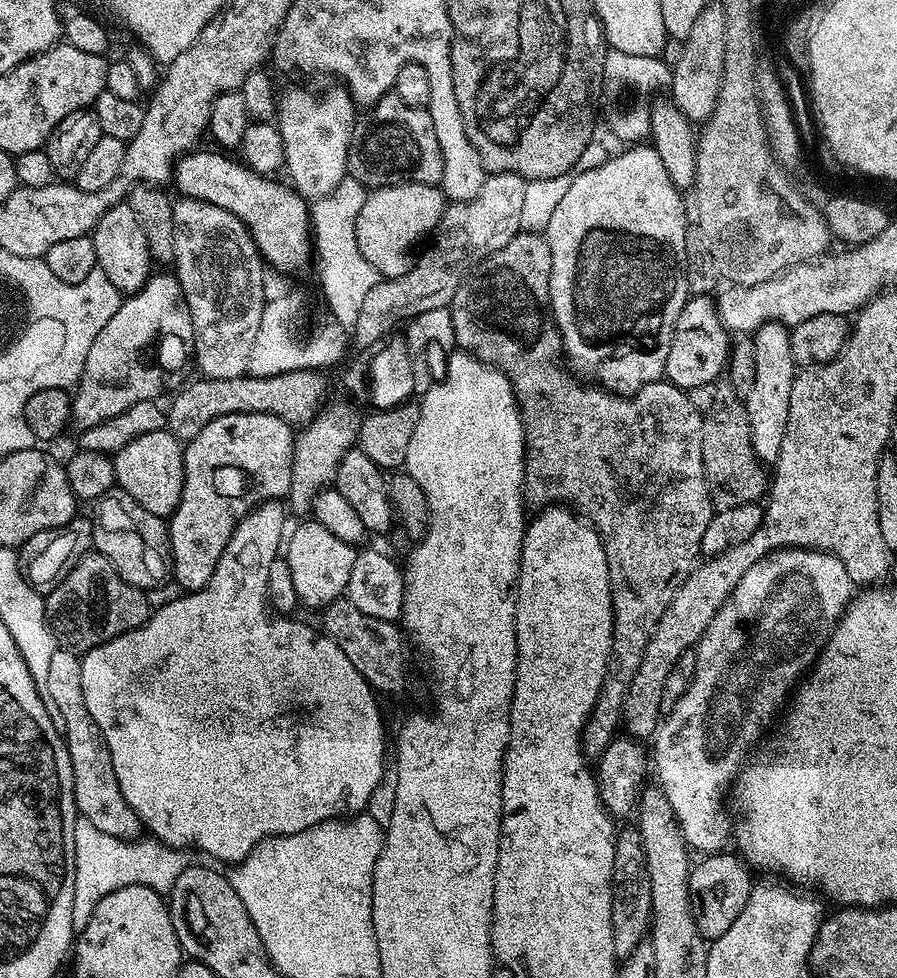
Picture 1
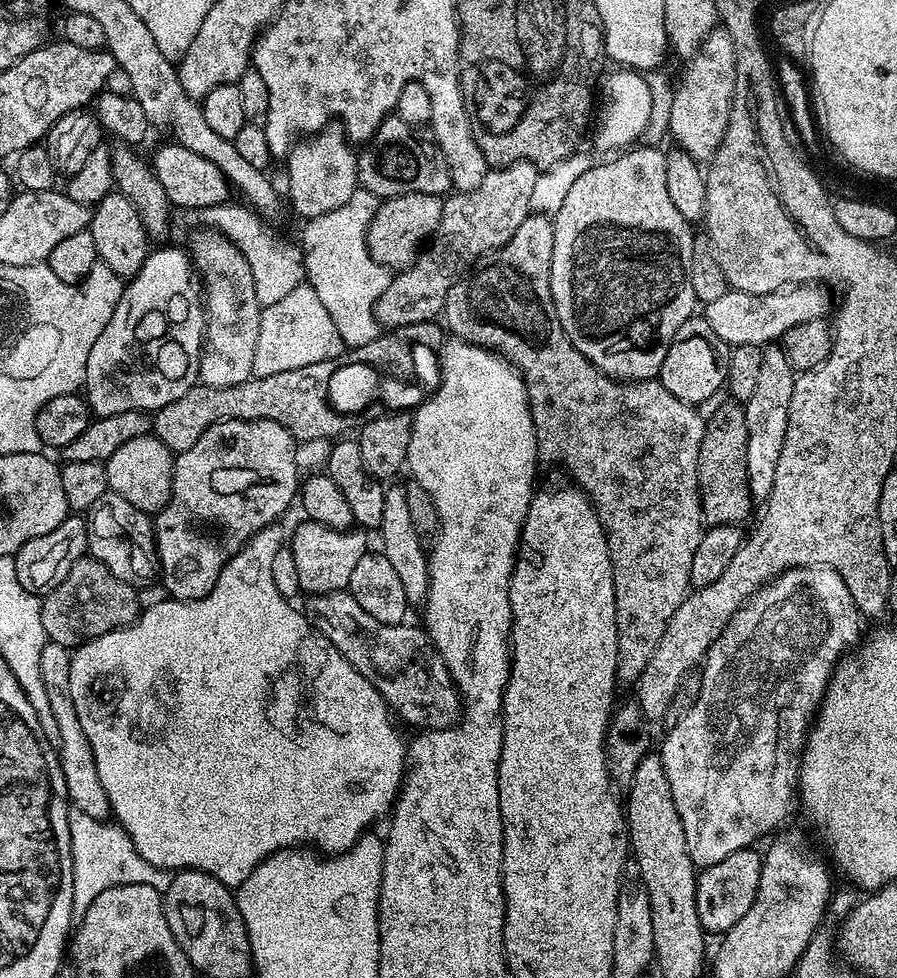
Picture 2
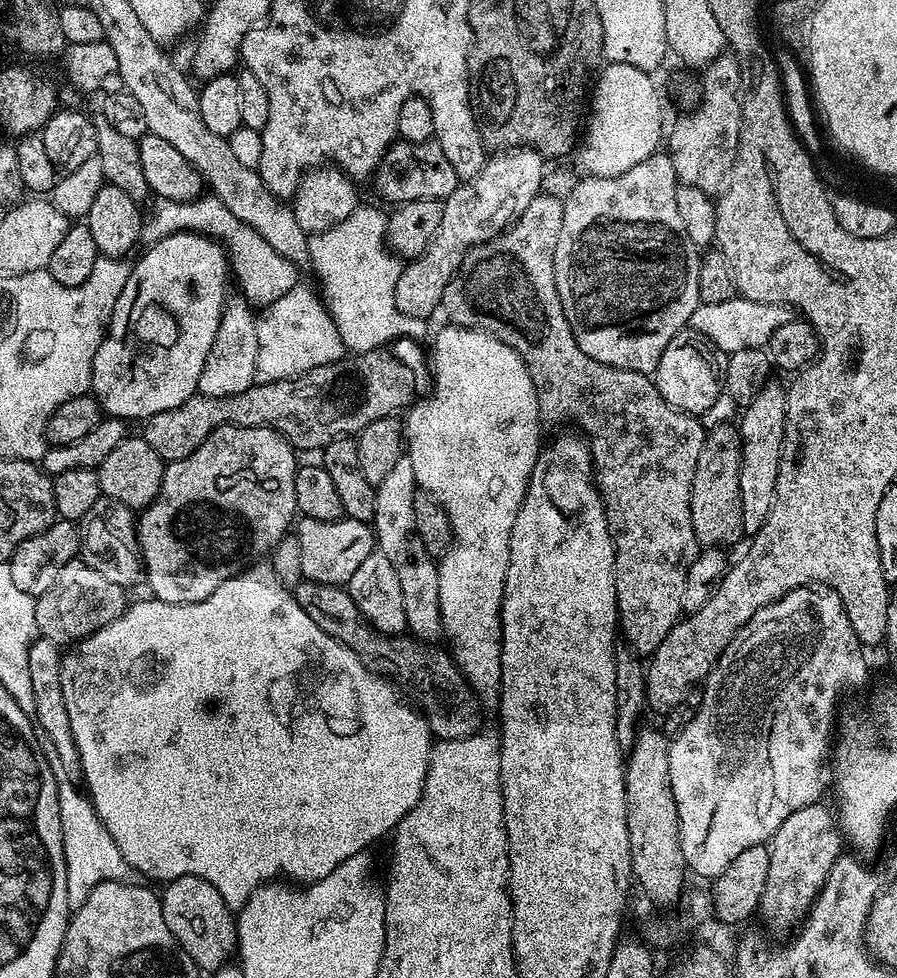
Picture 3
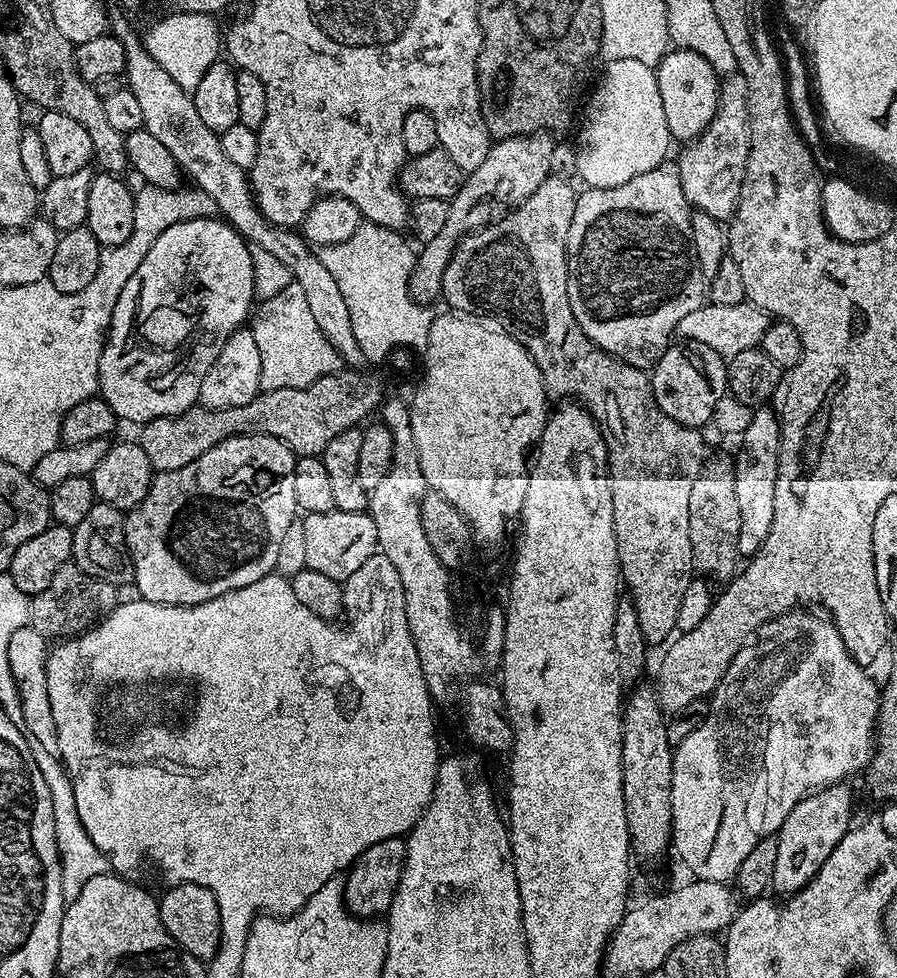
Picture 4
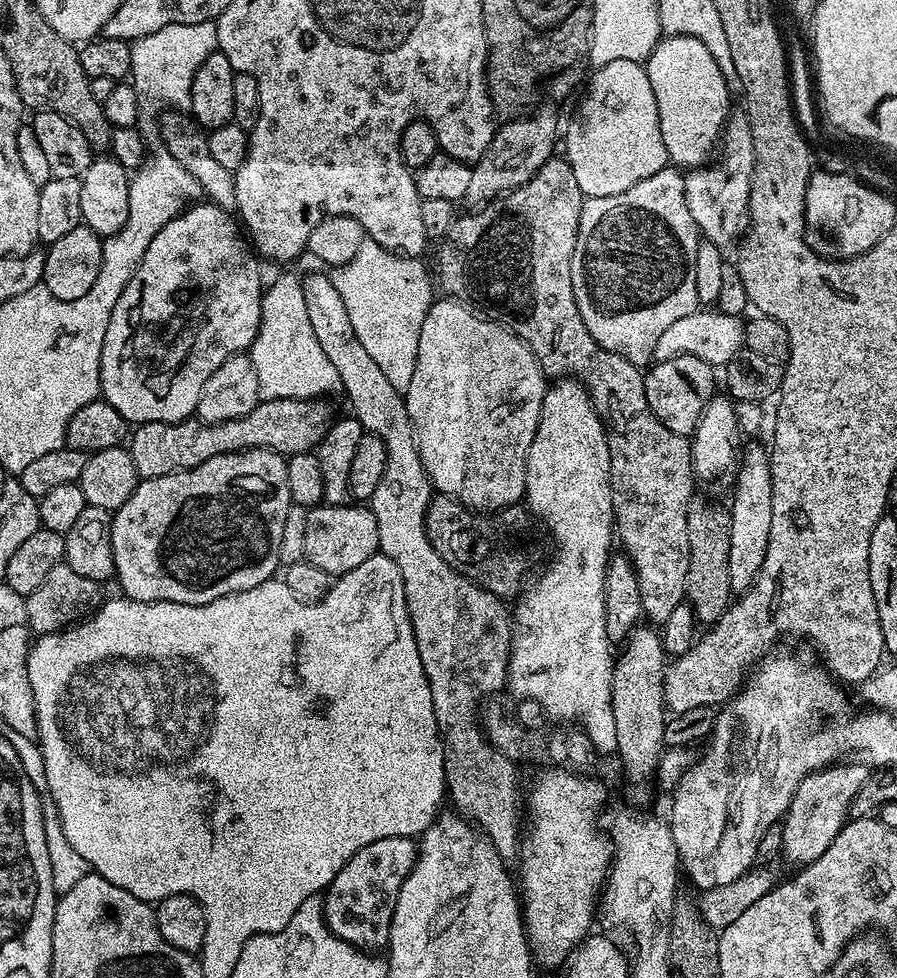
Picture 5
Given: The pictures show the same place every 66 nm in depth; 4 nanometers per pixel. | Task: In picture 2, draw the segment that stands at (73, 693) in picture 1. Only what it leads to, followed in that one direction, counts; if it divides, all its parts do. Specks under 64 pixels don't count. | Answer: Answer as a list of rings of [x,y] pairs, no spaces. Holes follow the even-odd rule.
[[[45,642],[42,646],[40,659],[40,674],[42,686],[46,688],[46,698],[50,700],[50,710],[56,723],[55,735],[60,735],[58,740],[58,755],[62,774],[66,778],[66,790],[71,807],[82,810],[82,814],[90,814],[90,818],[107,821],[112,807],[106,798],[106,790],[102,790],[102,782],[98,778],[98,770],[94,766],[94,754],[90,750],[90,742],[86,734],[82,734],[82,726],[78,722],[78,714],[74,710],[74,702],[68,693],[70,686],[70,662],[72,652],[60,644]]]

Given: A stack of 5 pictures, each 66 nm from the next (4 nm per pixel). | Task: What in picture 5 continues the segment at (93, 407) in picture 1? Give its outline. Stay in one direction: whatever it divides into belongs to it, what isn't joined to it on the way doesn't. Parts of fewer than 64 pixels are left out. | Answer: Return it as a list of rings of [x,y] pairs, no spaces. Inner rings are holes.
[[[201,202],[191,205],[170,222],[166,222],[166,226],[162,226],[158,234],[154,234],[154,242],[146,246],[146,254],[142,254],[142,262],[138,270],[134,270],[134,278],[126,282],[126,290],[122,290],[122,298],[118,298],[118,306],[114,306],[114,314],[110,314],[110,326],[102,342],[102,358],[100,359],[100,396],[102,399],[110,406],[114,406],[114,410],[118,410],[118,414],[122,414],[122,418],[132,426],[146,422],[173,424],[179,420],[189,419],[198,406],[198,398],[202,394],[202,386],[206,386],[206,378],[210,378],[210,374],[214,374],[214,370],[218,370],[218,366],[222,366],[222,362],[226,362],[230,357],[247,353],[255,341],[260,326],[262,287],[259,272],[261,265],[257,253],[242,235],[241,225],[234,219],[233,213],[219,208],[214,203]]]

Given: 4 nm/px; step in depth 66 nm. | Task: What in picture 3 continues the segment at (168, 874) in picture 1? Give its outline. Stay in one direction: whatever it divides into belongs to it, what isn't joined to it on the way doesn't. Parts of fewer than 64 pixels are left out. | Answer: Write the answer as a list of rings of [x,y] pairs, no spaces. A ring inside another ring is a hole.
[[[63,779],[56,783],[58,810],[62,822],[62,850],[66,862],[66,898],[68,907],[72,910],[80,908],[82,902],[90,898],[90,890],[94,890],[94,886],[107,880],[127,881],[130,875],[126,858],[122,858],[122,850],[118,850],[114,838],[92,809],[92,801],[76,787],[70,780]]]

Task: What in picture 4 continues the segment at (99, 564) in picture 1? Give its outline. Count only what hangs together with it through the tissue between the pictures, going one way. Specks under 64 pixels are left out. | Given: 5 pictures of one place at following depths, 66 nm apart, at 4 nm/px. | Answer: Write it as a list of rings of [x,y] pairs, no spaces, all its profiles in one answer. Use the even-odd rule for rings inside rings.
[[[63,564],[50,578],[50,586],[31,597],[28,605],[28,623],[49,642],[60,642],[65,638],[80,635],[100,623],[112,612],[118,603],[115,583],[98,576],[86,574],[77,564]]]

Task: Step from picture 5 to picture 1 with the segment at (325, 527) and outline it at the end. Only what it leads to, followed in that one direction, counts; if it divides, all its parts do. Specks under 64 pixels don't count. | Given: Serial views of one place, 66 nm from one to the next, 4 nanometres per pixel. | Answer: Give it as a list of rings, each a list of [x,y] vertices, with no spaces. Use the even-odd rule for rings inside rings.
[[[305,519],[305,524],[300,524],[292,532],[292,537],[286,540],[286,559],[290,566],[290,575],[294,578],[294,590],[297,601],[308,608],[323,610],[334,601],[341,599],[348,588],[348,583],[353,583],[354,573],[357,571],[356,557],[357,549],[353,545],[342,542],[340,538],[334,538],[330,530],[325,530],[316,520]]]

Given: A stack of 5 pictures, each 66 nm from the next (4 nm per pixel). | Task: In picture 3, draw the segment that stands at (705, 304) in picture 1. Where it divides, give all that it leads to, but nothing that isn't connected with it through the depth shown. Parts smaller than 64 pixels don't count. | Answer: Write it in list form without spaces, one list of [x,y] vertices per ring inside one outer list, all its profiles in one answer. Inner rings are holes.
[[[685,330],[674,334],[670,338],[670,346],[662,350],[662,358],[658,358],[658,366],[654,373],[658,394],[671,408],[677,408],[680,412],[686,412],[689,416],[703,417],[703,412],[708,412],[716,404],[716,399],[722,396],[722,377],[725,361],[722,359],[720,349],[715,348],[702,334],[691,330]]]

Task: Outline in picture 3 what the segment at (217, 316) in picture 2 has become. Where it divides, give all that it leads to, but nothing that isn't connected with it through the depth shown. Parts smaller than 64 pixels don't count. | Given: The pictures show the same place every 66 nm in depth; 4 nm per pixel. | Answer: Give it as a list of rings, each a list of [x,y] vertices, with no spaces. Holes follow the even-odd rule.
[[[232,298],[225,304],[222,322],[218,326],[218,334],[214,338],[214,346],[210,346],[206,366],[198,378],[199,395],[226,398],[234,394],[242,394],[242,390],[257,383],[255,366],[259,346],[256,319],[254,308],[243,298],[237,298],[237,300]]]

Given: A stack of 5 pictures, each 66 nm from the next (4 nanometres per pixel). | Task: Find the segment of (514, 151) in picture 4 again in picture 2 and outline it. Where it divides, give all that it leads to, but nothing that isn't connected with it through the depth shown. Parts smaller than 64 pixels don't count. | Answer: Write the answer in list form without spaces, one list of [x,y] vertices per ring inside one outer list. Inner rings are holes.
[[[519,160],[505,168],[492,168],[476,188],[466,192],[453,191],[444,200],[442,222],[432,233],[430,243],[411,266],[399,269],[391,277],[378,298],[375,317],[379,323],[385,329],[399,330],[405,324],[421,324],[423,320],[439,317],[450,286],[454,286],[480,257],[514,238],[514,230],[518,230],[530,214],[530,193],[537,175],[535,164]]]

